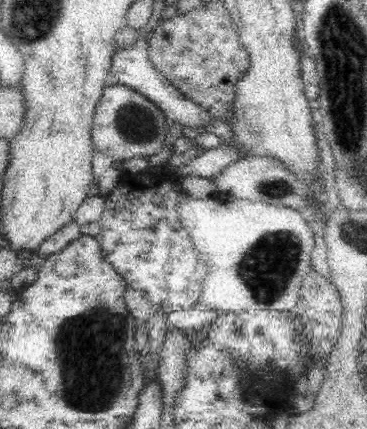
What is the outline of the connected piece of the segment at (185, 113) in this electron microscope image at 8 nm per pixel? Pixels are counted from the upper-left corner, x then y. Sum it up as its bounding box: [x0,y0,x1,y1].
[109,17,212,128]

